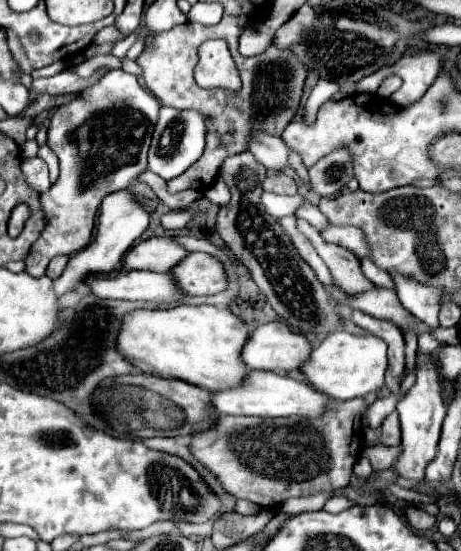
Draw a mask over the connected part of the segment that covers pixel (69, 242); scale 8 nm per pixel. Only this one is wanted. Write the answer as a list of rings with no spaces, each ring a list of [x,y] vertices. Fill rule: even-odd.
[[[109,70],[73,102],[53,110],[47,146],[57,154],[61,172],[49,192],[39,198],[45,228],[23,260],[27,274],[39,278],[53,256],[69,256],[89,244],[101,200],[115,190],[129,188],[147,168],[147,150],[159,108],[157,98],[145,92],[133,74]]]

